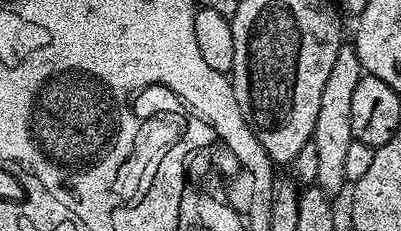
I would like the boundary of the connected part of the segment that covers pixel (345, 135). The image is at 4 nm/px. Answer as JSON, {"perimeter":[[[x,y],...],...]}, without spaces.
{"perimeter":[[[342,45],[335,57],[335,65],[331,65],[331,73],[327,77],[327,85],[323,85],[323,93],[319,97],[319,117],[315,117],[315,129],[311,142],[317,154],[317,182],[326,195],[333,197],[341,186],[346,186],[345,155],[348,146],[355,142],[351,133],[351,97],[355,93],[355,85],[359,85],[363,68],[357,48],[353,45]]]}

